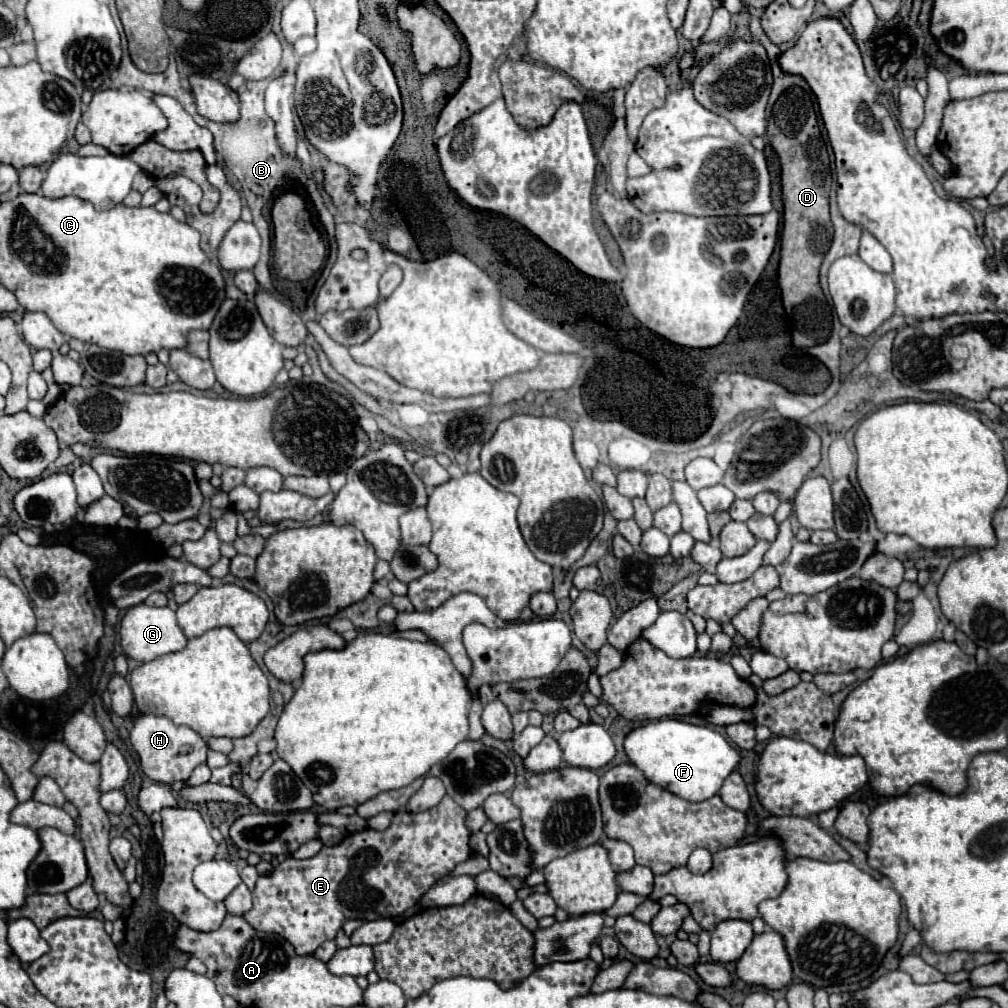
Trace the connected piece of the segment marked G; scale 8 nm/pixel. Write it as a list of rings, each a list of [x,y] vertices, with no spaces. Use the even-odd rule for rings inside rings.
[[[144,603],[130,607],[120,623],[120,639],[126,657],[136,659],[140,663],[152,661],[160,655],[168,655],[174,651],[182,651],[188,645],[186,635],[176,623],[176,613],[170,607],[148,607]]]

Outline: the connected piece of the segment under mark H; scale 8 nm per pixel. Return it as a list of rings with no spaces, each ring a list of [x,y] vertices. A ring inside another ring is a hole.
[[[140,715],[130,731],[130,743],[140,757],[142,771],[158,783],[172,785],[174,781],[186,781],[192,771],[206,763],[208,743],[190,727],[178,727],[168,717],[160,715]]]

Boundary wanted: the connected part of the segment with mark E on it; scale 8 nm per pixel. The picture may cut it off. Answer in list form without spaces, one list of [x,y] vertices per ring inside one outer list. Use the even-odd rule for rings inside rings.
[[[444,797],[438,807],[432,807],[422,813],[394,813],[394,819],[388,829],[374,831],[362,829],[352,833],[334,847],[322,847],[322,851],[310,859],[284,859],[270,875],[258,877],[258,883],[252,891],[254,907],[244,913],[244,919],[256,929],[264,933],[276,933],[292,943],[298,955],[312,955],[324,941],[334,939],[342,929],[346,919],[374,921],[374,919],[392,919],[406,909],[414,907],[420,897],[448,871],[452,871],[458,863],[464,863],[470,857],[470,831],[464,823],[466,811],[460,809],[452,801],[452,797]]]

